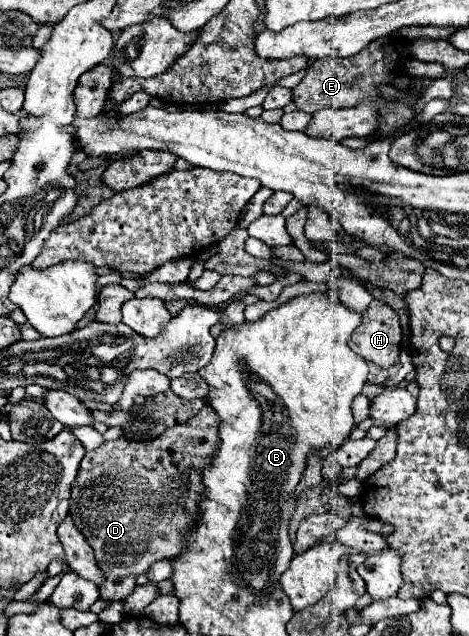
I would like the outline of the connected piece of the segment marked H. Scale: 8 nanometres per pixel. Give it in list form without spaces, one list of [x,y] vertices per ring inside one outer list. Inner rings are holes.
[[[372,299],[368,311],[362,315],[362,325],[354,331],[350,349],[370,363],[390,369],[398,363],[402,329],[396,311],[380,299]]]

